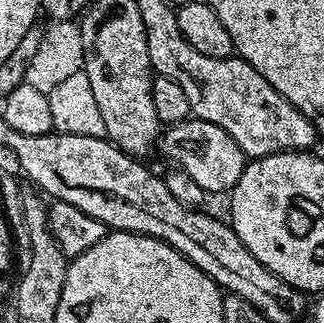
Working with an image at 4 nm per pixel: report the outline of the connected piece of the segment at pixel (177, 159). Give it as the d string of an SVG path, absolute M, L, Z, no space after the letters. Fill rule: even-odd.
M195 116L167 127L162 134L163 146L165 156L172 161L171 165L184 170L190 180L195 180L210 193L231 191L232 186L238 184L238 176L242 176L246 165L246 155L225 130L218 128L218 124L204 122Z

